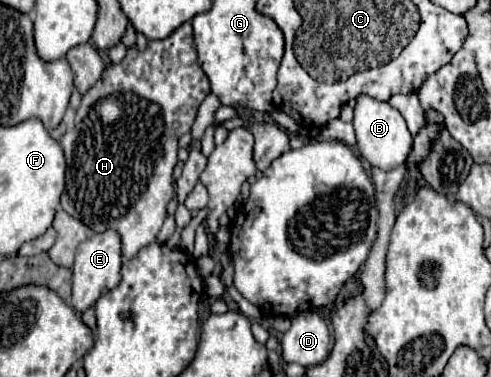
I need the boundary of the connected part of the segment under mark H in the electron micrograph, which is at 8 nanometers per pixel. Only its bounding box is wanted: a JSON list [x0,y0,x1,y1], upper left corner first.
[61,21,209,259]

